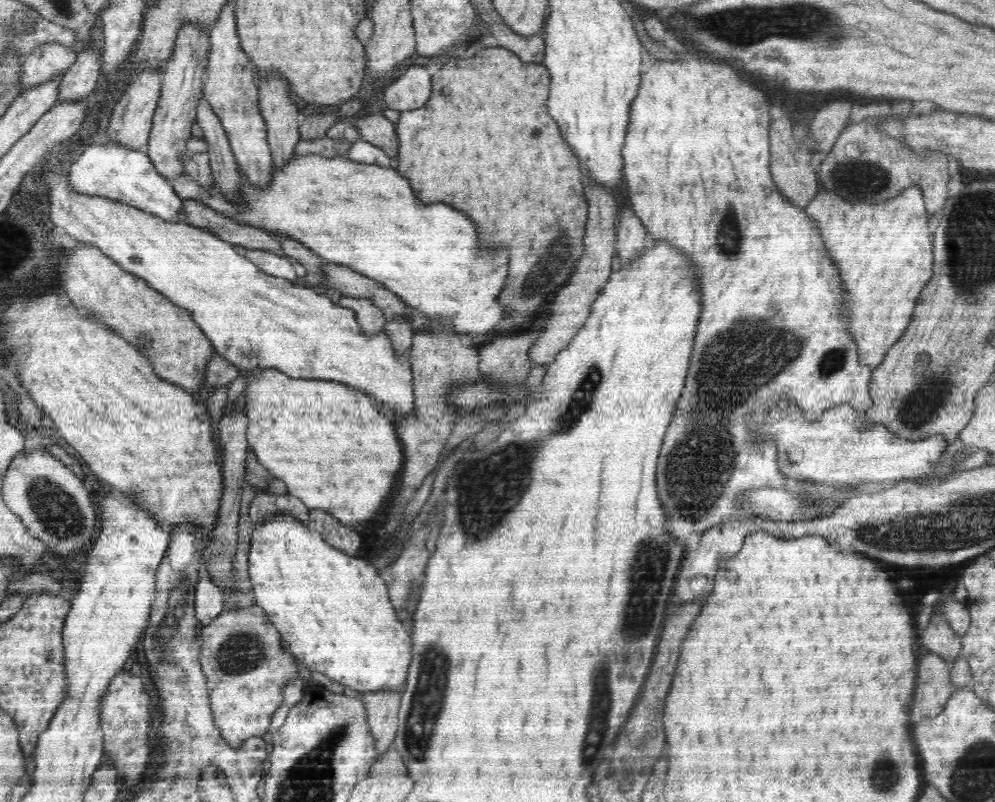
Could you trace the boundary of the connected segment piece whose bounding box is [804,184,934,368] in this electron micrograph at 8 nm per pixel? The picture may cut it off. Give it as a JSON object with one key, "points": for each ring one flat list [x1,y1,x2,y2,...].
{"points":[[919,184,906,187,895,198,888,199,886,202,880,202,880,204,867,204,864,202,845,202,842,198,839,198,836,193,828,190,828,187,819,187,814,198,811,199,810,204,804,208,805,213,812,217,815,225,820,227,821,237,824,238,826,248,828,248,828,254,834,256,834,262,838,264,838,268,842,270,840,272,840,278,844,280,844,286,848,286,848,302,850,302,850,318,846,322,846,331,853,336,856,345,858,345,858,361,862,365,868,365,873,368,877,367,895,344,897,344,903,337,905,337,906,329,909,328,910,321,913,318,914,306,917,305,918,298,921,296,922,290,928,284,930,278,933,277,934,259,933,259,933,246,932,246,932,234,930,234,930,220,928,220,928,210,926,210,924,194]]}

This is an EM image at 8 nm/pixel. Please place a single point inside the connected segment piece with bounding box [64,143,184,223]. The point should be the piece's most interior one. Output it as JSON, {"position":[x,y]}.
{"position":[112,172]}

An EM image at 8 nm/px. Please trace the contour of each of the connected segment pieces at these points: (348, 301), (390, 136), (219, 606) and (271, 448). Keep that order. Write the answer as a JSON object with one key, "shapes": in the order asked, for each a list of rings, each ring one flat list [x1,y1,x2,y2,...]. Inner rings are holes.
{"shapes":[[[343,295,338,300,338,306,354,310,357,321,366,335,373,336,385,328,385,311,378,307,373,299]],[[371,115,370,118,355,118,360,138,381,148,392,160,400,152,400,142,397,138,397,126,388,118]],[[203,573,202,582,199,584,195,595,196,619,205,627,218,618,218,614,224,613,224,594,220,589,206,582]],[[262,369,253,372,248,376,246,389,241,393,244,397,244,415,248,417,248,426,246,428,246,438,248,448,257,454,258,461,262,463,272,473,275,478,279,478,286,483,289,494,298,497,309,509,324,509,331,515,334,515,341,523,345,525,354,524,354,522,364,522,370,518,378,518,382,510,386,508,386,502,392,496,392,488,400,476,402,462,405,462,404,450,402,450,401,439,396,434,397,427,382,416,376,408,372,398,359,393,358,390,350,386,343,385,341,382,306,380,287,377,276,369]]]}

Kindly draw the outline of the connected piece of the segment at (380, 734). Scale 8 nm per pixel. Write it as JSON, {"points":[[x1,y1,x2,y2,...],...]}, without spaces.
{"points":[[402,692,362,693,367,728,375,740,376,757,392,748,398,730,397,716,402,695]]}

